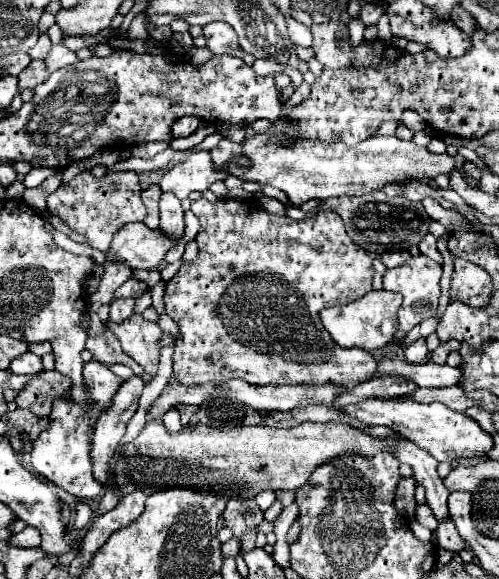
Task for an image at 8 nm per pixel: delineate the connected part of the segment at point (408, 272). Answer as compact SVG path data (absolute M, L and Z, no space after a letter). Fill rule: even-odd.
M425 255L411 257L407 263L393 267L393 269L387 269L387 273L383 275L383 289L391 289L391 291L403 295L403 305L399 309L397 337L407 335L419 321L423 321L427 317L435 317L435 311L439 305L439 295L441 295L439 279L441 279L441 265L431 261Z

